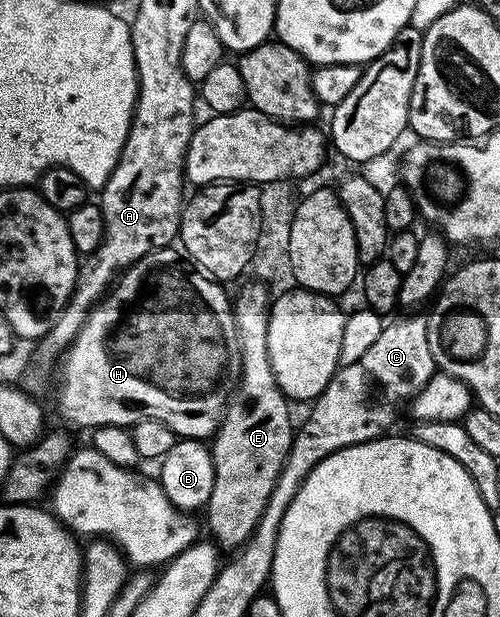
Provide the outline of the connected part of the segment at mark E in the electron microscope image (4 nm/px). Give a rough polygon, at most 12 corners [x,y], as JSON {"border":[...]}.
{"border":[[272,293],[232,297],[242,374],[208,448],[209,536],[252,535],[294,441],[268,359]]}

